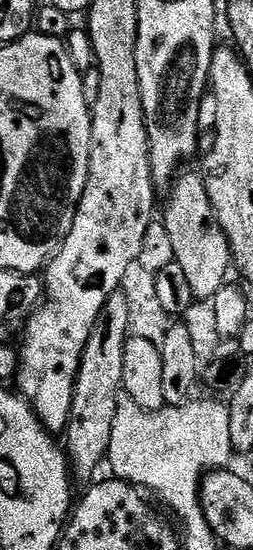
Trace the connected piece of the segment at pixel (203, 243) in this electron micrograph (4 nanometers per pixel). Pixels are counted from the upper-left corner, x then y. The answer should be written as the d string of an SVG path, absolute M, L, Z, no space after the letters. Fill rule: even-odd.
M196 172L184 173L172 182L168 190L170 193L169 202L165 205L165 233L169 236L170 247L173 248L172 260L183 267L183 275L187 275L187 283L194 298L213 298L227 285L225 276L231 270L229 240L211 207L205 178Z

